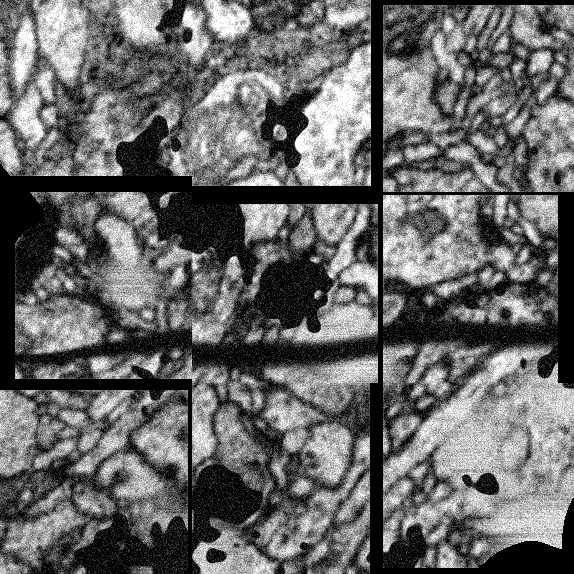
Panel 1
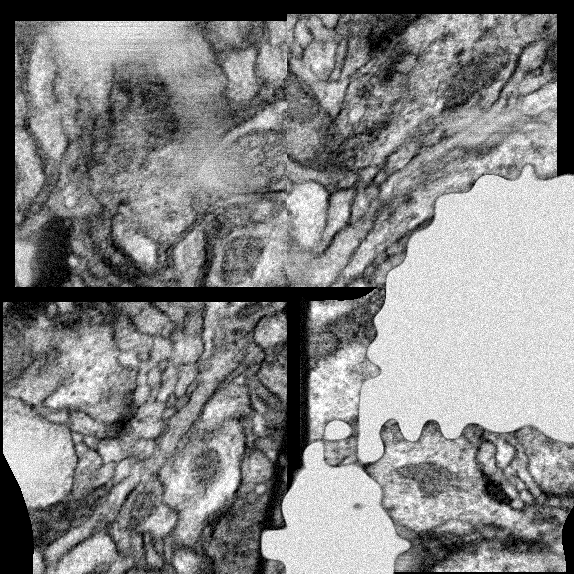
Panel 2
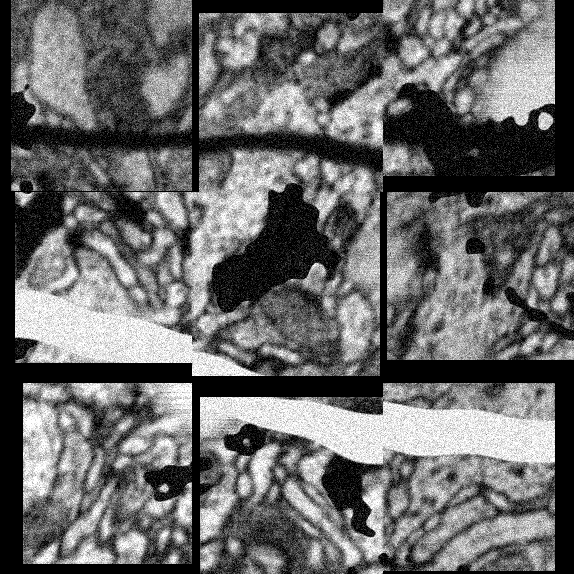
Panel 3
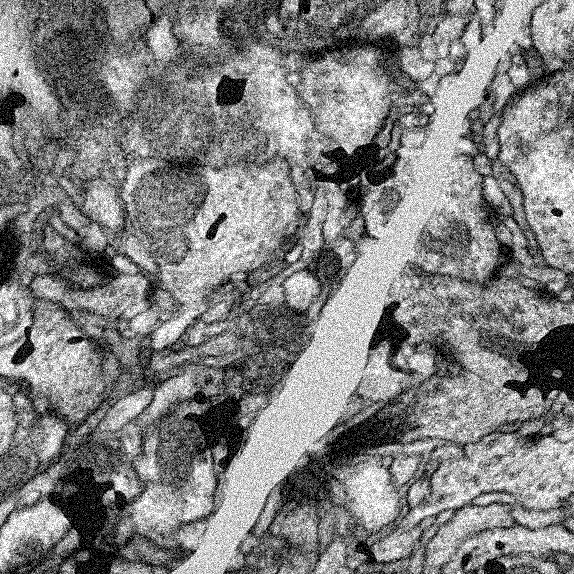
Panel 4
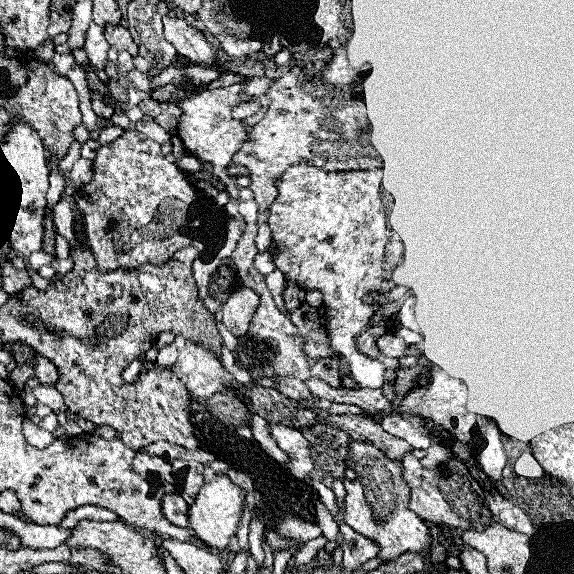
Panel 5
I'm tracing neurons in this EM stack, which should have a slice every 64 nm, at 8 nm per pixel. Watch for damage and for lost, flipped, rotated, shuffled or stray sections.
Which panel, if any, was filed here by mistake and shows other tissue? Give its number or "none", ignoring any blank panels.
none

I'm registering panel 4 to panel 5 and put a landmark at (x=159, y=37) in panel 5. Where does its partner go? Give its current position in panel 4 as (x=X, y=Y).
(x=409, y=24)

